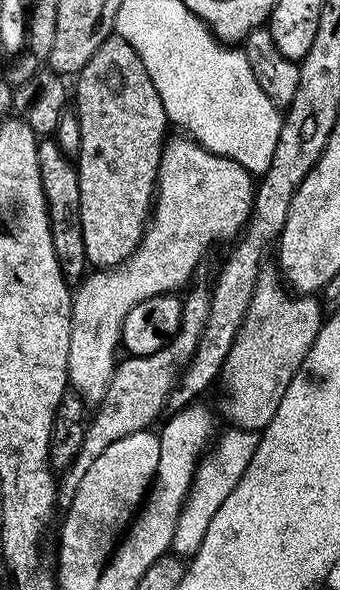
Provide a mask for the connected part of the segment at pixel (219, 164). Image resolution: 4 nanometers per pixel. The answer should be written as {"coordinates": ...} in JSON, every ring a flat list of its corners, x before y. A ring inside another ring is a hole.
{"coordinates":[[172,137,165,142,156,178,158,190,150,212,150,222,144,228,144,236,136,252,117,267,93,270,77,286,81,287,75,288,72,296,68,382,74,388,75,394,81,395,92,405,99,404,108,391,108,382,118,362,116,346,120,343,120,330,123,327,125,330,126,320,131,316,134,305,155,295,179,292,179,287,187,288,193,282,192,274,195,273,196,266,203,261,204,254,219,239,235,240,244,231,248,219,252,216,256,197,256,183,252,172,238,165,238,161,210,153,191,137,179,138]]}

